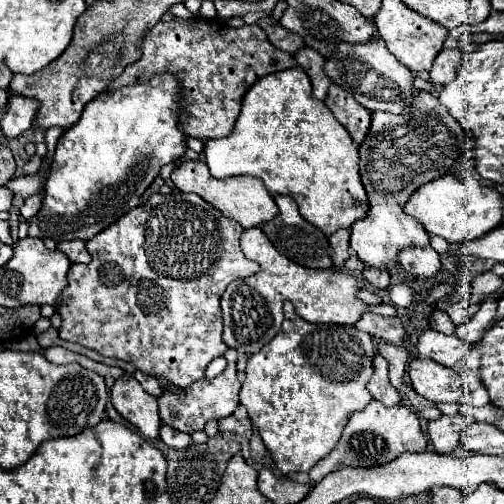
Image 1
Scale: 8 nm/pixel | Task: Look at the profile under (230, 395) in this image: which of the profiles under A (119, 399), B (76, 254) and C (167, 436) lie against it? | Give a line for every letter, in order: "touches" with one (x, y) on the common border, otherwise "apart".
A: touches (158, 410)
B: apart
C: touches (175, 428)

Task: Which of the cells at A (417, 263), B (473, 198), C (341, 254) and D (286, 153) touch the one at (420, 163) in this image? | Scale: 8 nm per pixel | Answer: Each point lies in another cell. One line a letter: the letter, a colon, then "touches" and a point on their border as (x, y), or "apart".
A: touches (409, 246)
B: touches (421, 186)
C: touches (349, 239)
D: touches (363, 187)

